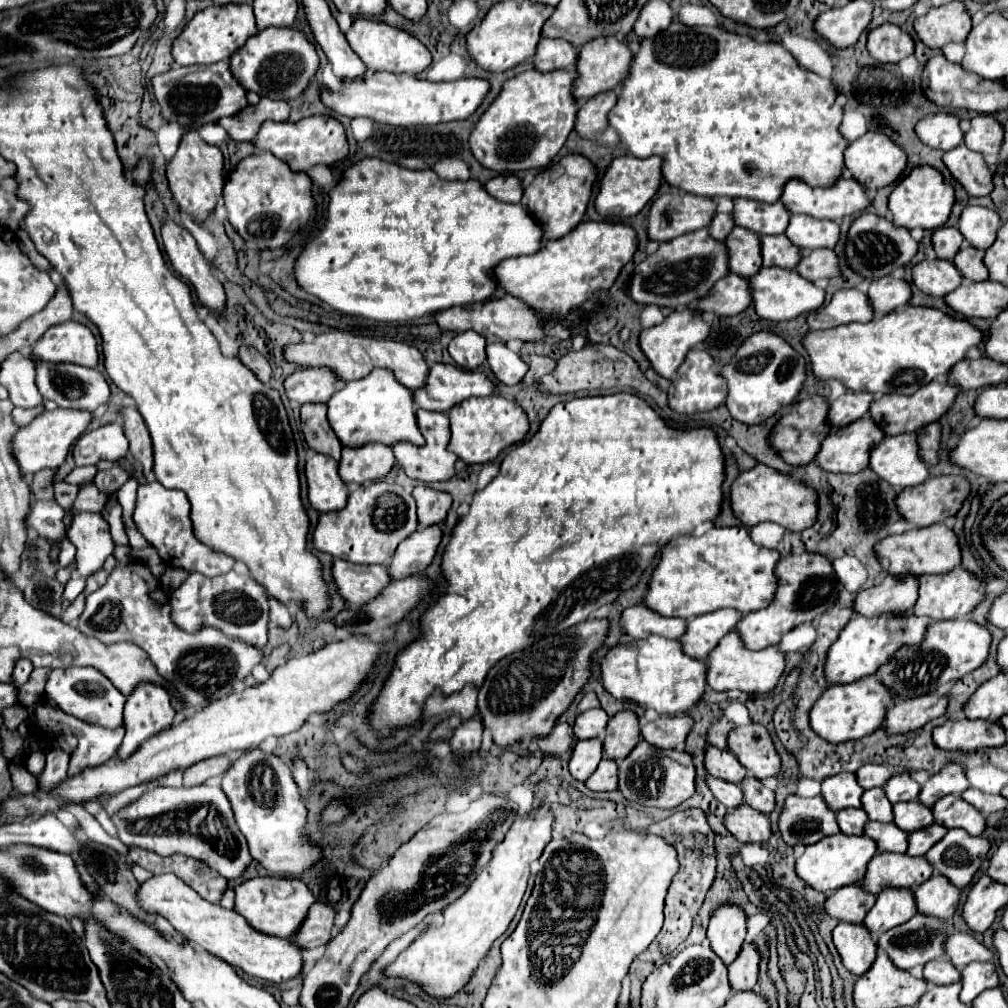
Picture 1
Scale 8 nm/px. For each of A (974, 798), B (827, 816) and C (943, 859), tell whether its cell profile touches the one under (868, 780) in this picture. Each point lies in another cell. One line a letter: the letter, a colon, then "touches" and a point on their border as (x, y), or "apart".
A: apart
B: apart
C: apart

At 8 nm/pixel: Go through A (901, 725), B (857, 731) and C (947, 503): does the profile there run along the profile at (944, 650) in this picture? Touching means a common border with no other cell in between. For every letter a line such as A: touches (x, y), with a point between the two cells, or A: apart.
A: touches (915, 697)
B: touches (885, 686)
C: apart

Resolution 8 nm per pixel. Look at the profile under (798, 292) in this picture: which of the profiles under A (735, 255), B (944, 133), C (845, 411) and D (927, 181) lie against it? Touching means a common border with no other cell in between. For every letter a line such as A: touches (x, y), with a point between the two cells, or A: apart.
A: touches (755, 273)
B: apart
C: apart
D: apart

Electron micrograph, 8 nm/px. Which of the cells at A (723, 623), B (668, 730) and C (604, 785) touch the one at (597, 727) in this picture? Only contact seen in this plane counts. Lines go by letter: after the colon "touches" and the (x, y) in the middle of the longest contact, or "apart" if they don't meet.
A: apart
B: apart
C: apart

